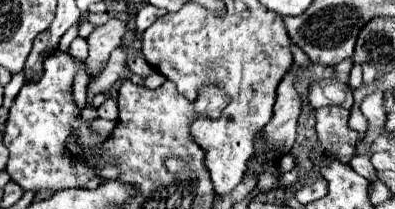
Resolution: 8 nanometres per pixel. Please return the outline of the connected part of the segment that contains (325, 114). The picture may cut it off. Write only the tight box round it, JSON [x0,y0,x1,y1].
[316,105,364,163]

